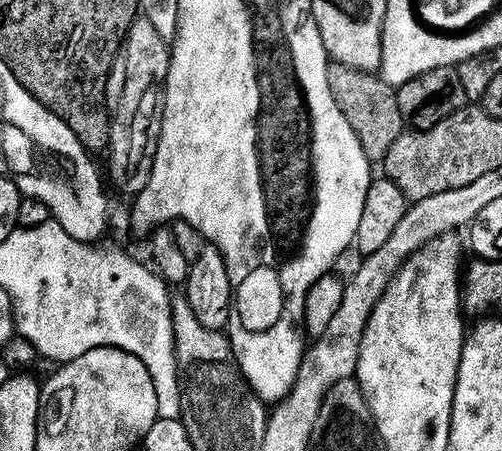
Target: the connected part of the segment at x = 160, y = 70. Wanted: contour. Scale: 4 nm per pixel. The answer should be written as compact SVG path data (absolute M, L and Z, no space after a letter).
M145 18L136 19L127 33L125 59L128 78L121 102L114 105L111 121L111 176L115 184L131 198L138 196L153 174L153 162L159 145L159 135L163 129L163 98L167 75L171 69L171 48L169 41L161 38L157 30L151 28Z

